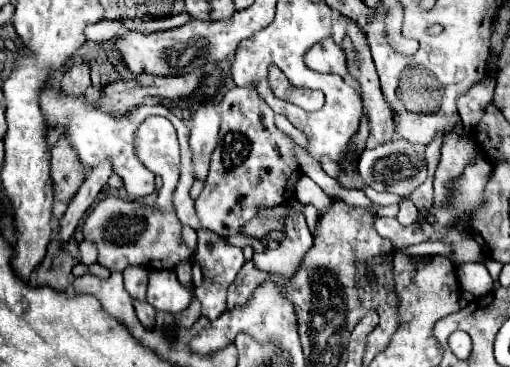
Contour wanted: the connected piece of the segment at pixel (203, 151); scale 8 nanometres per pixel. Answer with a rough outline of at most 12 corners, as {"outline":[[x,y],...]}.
{"outline":[[212,102],[190,120],[190,150],[196,180],[206,180],[216,148],[220,116]]}

